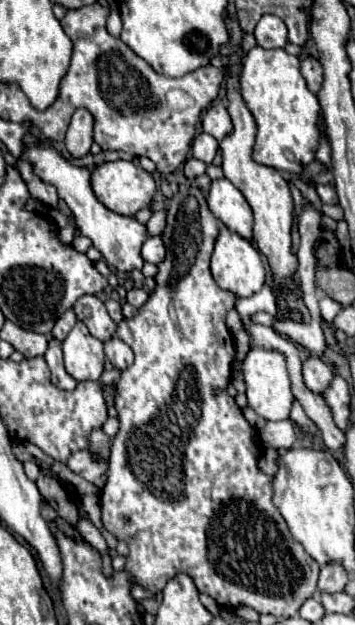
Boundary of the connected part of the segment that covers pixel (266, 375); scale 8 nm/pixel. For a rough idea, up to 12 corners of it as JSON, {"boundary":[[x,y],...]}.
{"boundary":[[253,346],[241,370],[249,408],[287,420],[293,404],[285,356]]}

